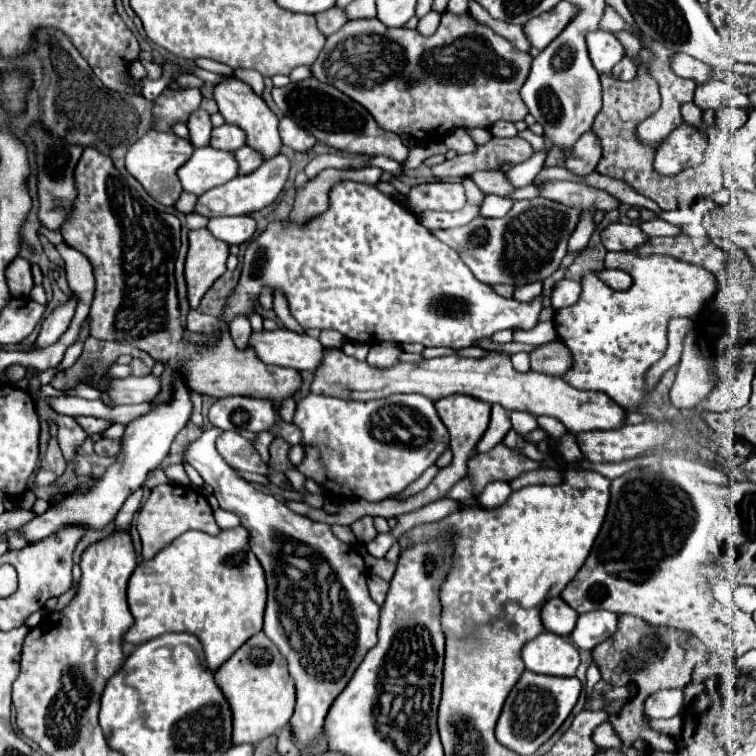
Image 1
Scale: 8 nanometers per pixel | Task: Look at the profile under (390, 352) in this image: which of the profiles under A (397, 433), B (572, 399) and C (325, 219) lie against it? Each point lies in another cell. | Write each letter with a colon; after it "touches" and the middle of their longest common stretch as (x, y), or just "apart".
A: apart
B: touches (380, 368)
C: touches (388, 341)

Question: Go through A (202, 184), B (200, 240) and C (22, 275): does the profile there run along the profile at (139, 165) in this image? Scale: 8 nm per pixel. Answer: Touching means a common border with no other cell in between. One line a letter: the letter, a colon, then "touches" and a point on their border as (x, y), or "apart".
A: touches (179, 167)
B: apart
C: apart

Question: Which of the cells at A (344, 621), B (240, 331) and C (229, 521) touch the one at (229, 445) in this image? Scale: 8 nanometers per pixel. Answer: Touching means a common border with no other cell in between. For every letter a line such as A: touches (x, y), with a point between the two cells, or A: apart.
A: touches (221, 455)
B: apart
C: apart

